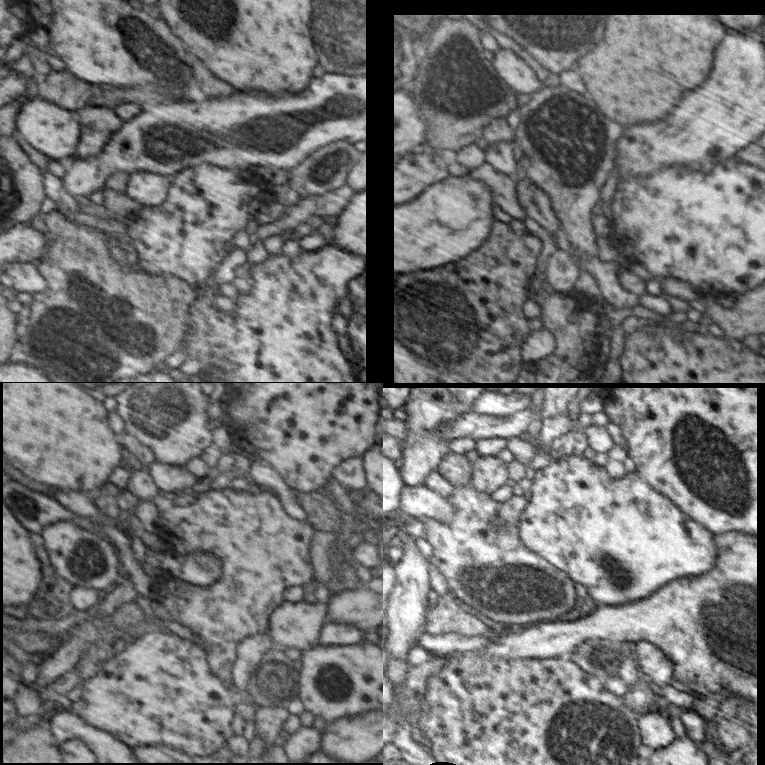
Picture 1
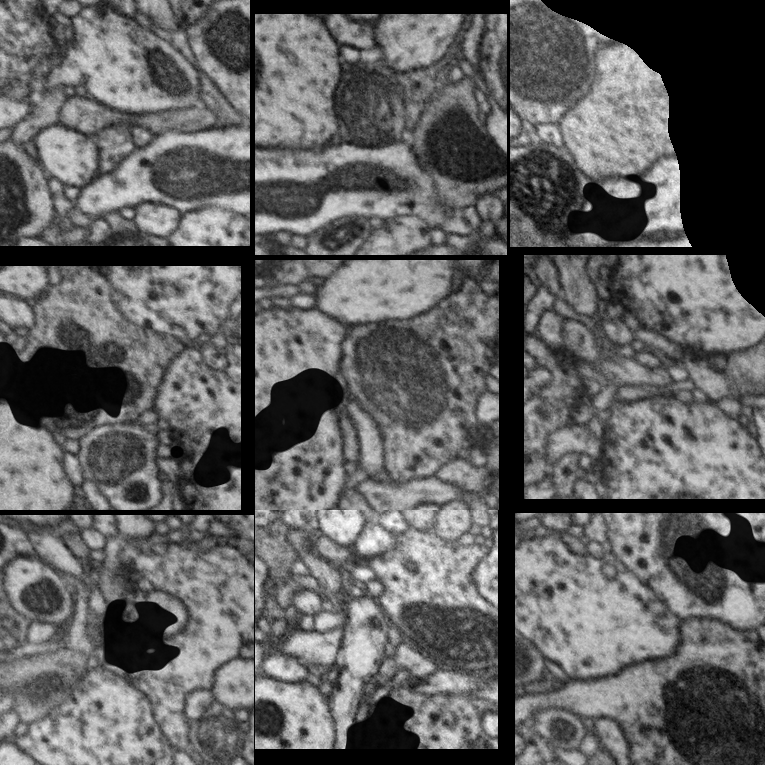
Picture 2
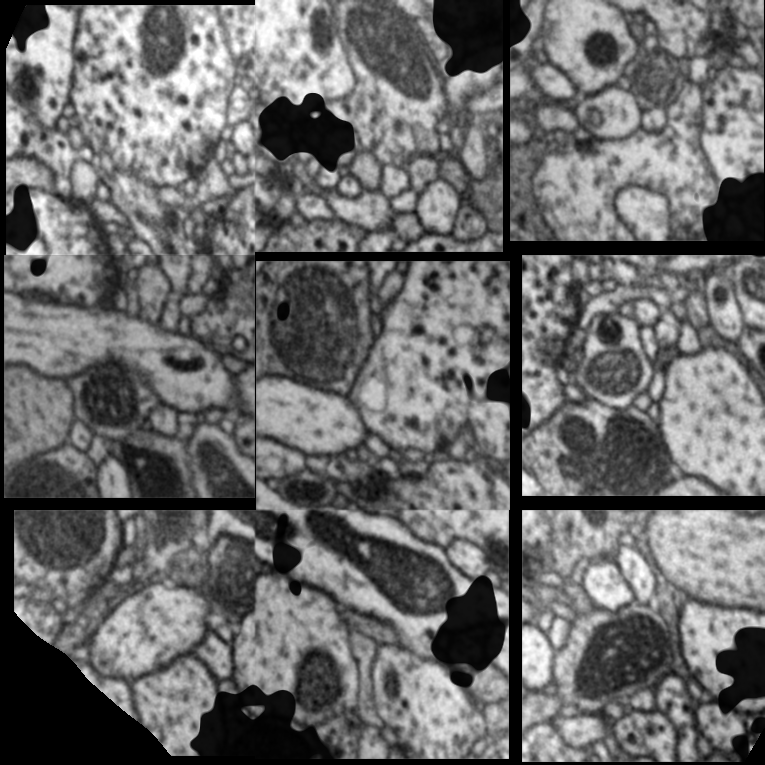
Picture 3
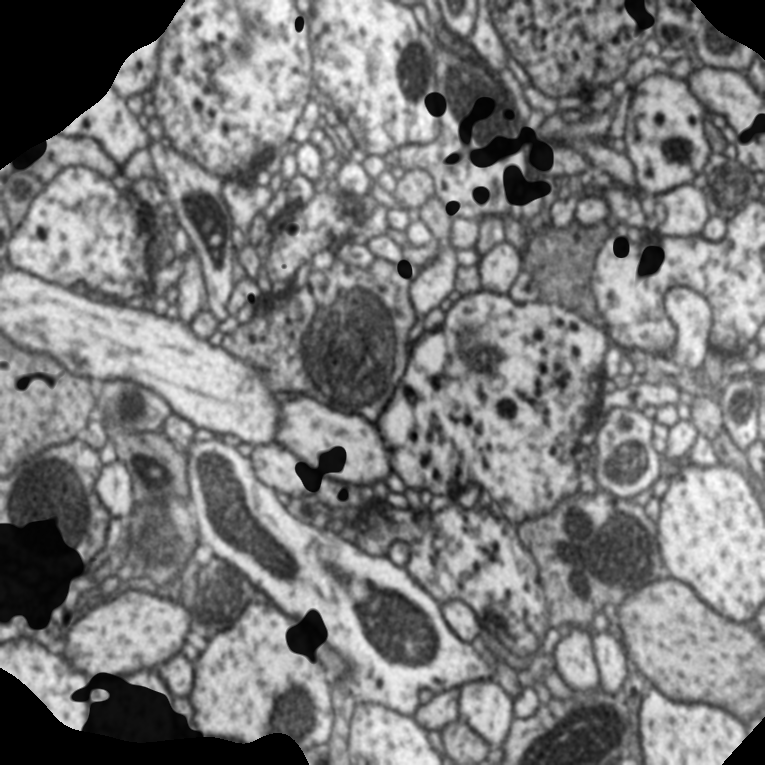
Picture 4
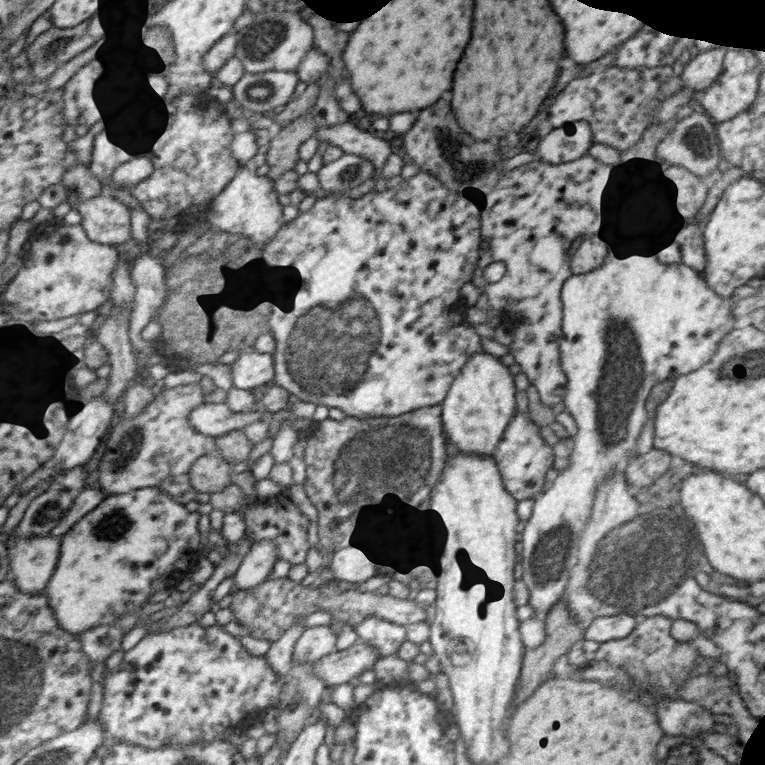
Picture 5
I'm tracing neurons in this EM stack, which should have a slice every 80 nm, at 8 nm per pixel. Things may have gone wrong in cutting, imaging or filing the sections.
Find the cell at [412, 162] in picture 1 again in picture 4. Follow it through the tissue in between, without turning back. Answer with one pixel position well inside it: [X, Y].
[278, 467]

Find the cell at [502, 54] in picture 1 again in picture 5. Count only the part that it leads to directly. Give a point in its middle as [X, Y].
[619, 626]

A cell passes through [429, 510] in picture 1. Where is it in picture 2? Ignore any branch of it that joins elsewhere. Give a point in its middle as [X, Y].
[375, 541]

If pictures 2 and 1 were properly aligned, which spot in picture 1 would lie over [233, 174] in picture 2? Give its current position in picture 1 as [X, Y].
[220, 137]

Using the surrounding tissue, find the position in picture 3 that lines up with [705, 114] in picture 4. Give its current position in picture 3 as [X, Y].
[622, 11]

